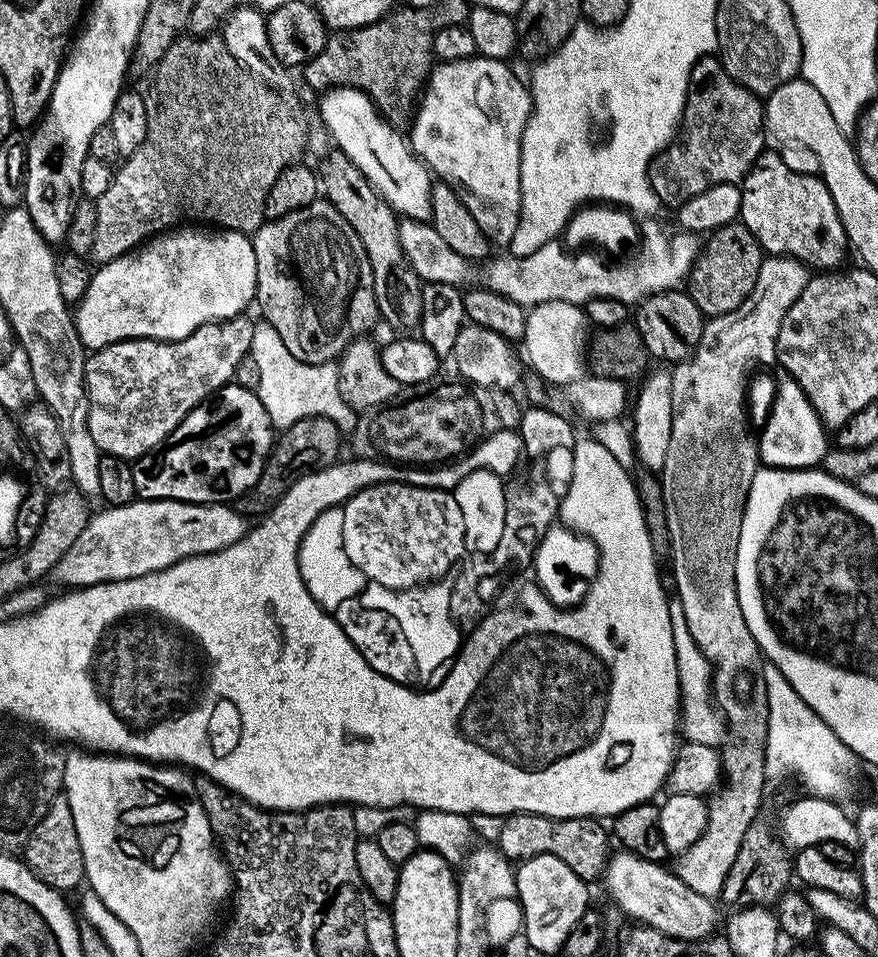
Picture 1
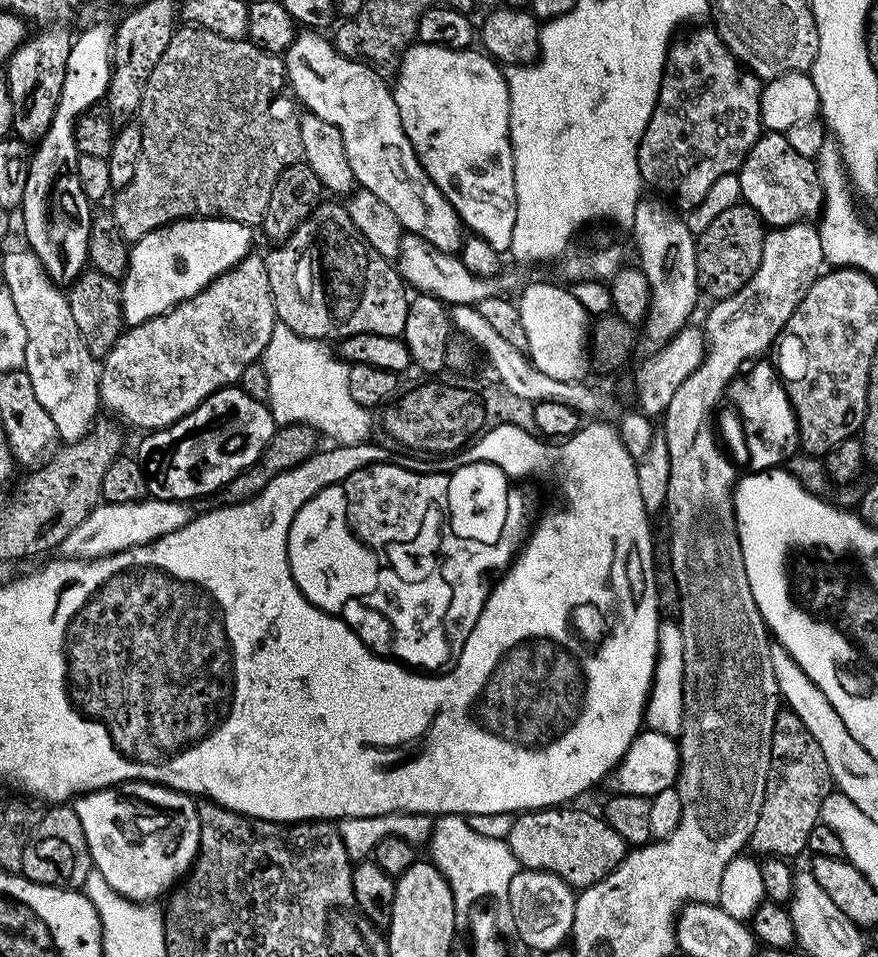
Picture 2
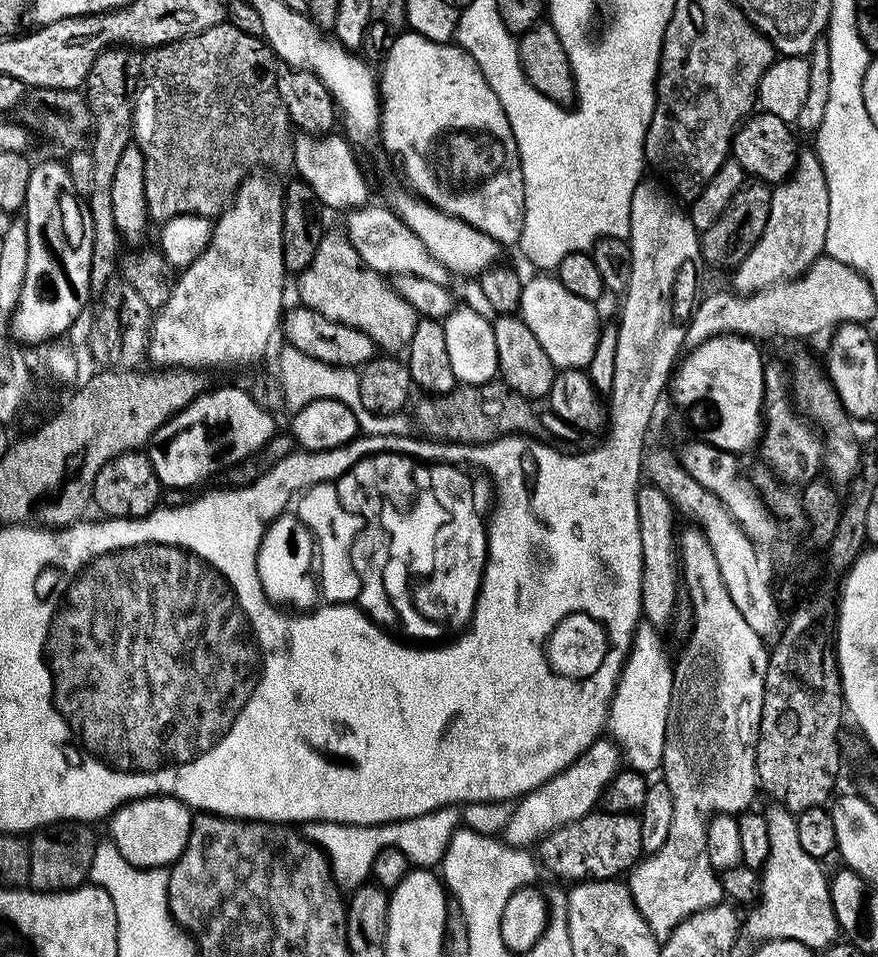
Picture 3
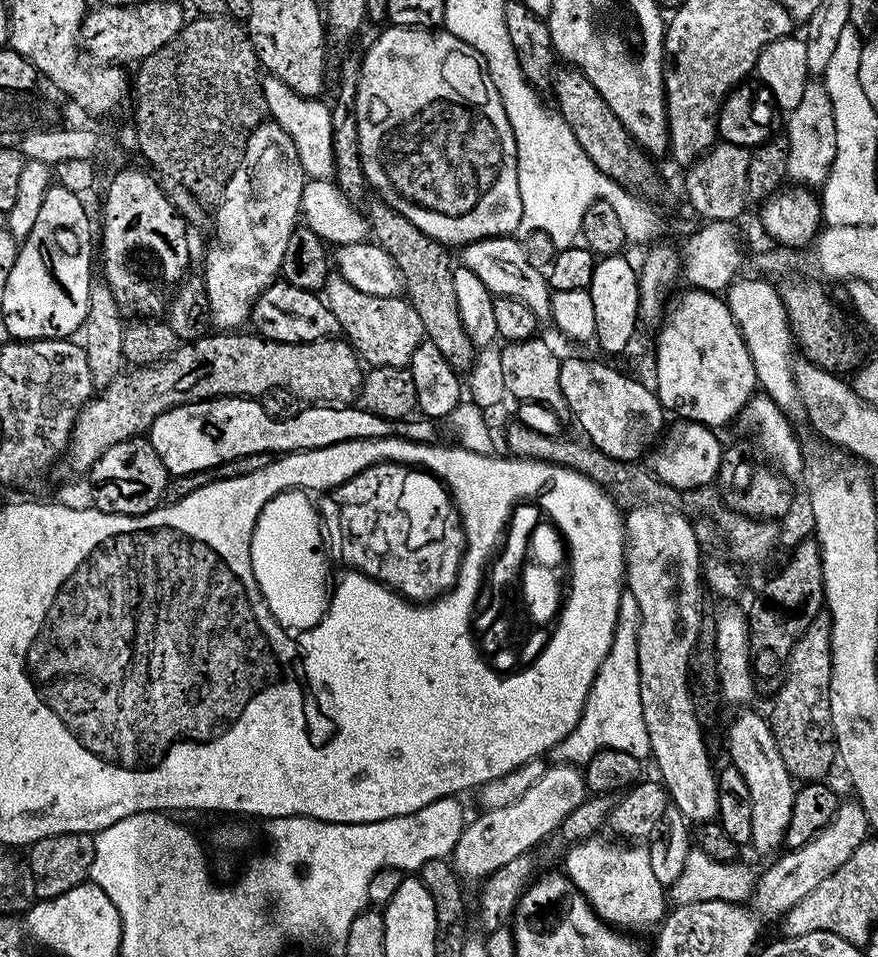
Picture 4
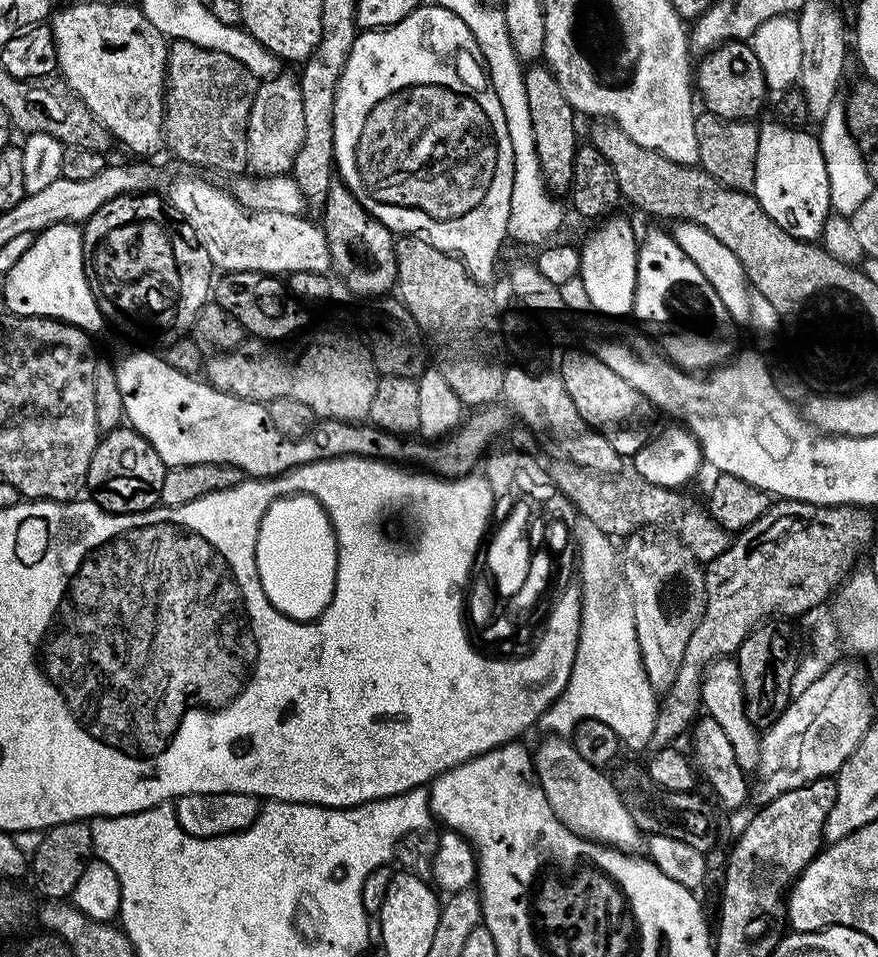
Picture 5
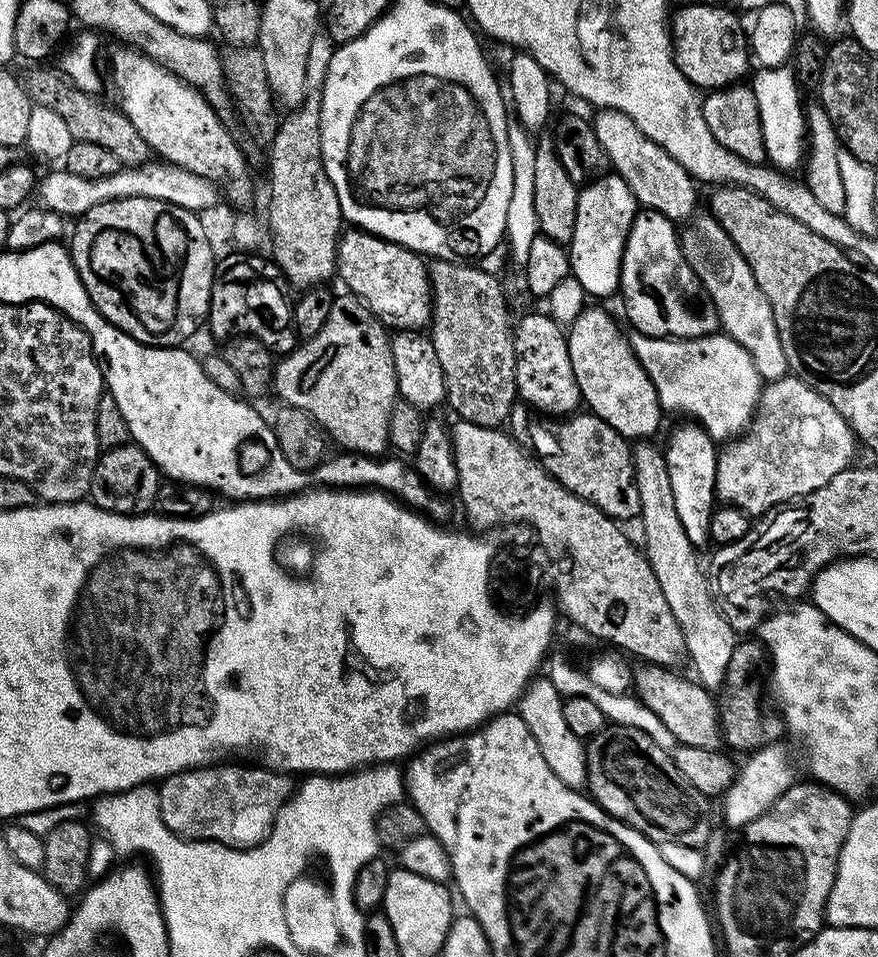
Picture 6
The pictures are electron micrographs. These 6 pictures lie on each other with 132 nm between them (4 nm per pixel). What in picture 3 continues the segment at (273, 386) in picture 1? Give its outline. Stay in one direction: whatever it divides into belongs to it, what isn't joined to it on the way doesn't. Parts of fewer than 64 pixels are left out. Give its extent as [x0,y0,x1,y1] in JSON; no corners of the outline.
[278,347,414,436]

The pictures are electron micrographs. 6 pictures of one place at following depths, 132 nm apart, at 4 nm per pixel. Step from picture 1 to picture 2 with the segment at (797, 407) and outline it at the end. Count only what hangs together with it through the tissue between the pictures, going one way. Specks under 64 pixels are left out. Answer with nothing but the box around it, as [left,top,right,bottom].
[726,362,798,472]

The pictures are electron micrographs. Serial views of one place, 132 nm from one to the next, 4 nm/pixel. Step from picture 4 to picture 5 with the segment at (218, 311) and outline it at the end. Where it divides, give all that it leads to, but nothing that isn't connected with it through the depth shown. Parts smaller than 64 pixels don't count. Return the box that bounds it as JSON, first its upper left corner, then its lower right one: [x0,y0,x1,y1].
[247,74,306,176]

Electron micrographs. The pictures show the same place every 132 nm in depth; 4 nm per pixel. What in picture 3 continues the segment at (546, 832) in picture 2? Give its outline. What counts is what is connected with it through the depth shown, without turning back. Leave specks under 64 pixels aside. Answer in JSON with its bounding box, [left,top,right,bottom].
[539,810,644,882]

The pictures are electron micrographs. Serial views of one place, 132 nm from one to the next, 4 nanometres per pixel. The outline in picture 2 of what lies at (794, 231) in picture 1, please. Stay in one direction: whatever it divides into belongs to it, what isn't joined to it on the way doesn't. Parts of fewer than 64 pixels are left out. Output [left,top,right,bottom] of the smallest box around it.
[738,131,824,229]

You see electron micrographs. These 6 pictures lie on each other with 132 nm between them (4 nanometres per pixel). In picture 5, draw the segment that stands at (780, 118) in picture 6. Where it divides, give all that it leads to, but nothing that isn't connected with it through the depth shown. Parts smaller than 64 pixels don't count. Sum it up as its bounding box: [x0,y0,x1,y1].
[752,118,832,242]

